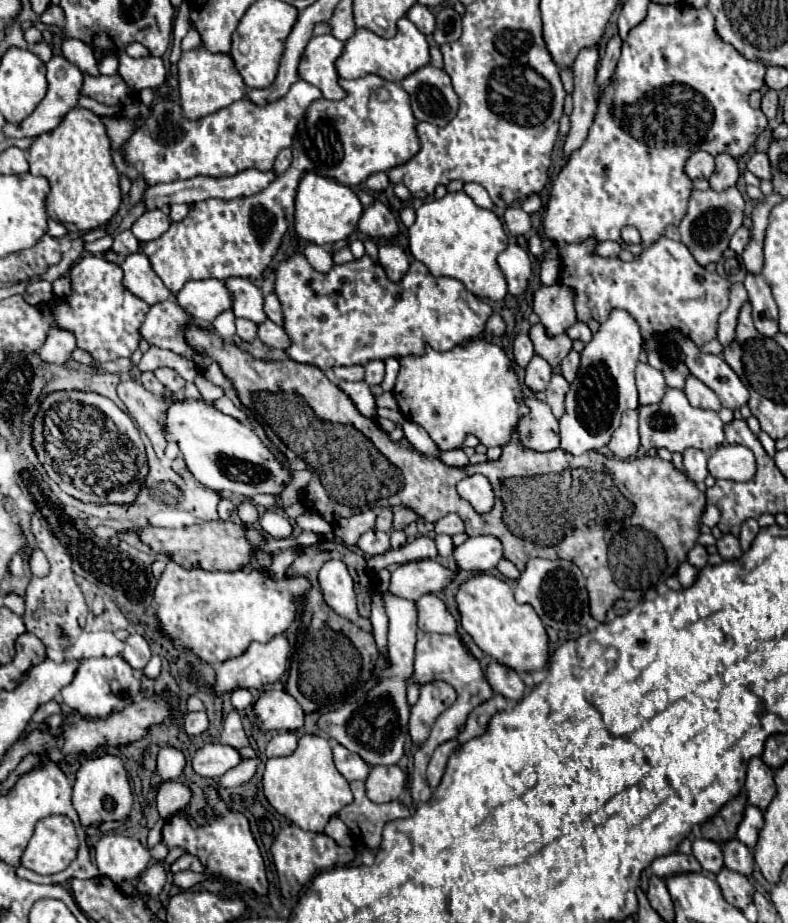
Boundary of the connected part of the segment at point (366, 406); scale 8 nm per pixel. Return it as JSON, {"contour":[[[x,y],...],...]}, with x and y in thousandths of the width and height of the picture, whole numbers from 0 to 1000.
{"contour":[[[463,412],[458,414],[430,414],[428,416],[435,425],[443,427],[443,431],[451,436],[451,440],[456,440],[456,446],[461,451],[468,451],[468,453],[476,453],[478,449],[478,438],[476,438],[476,429],[468,420],[468,416]]]}

